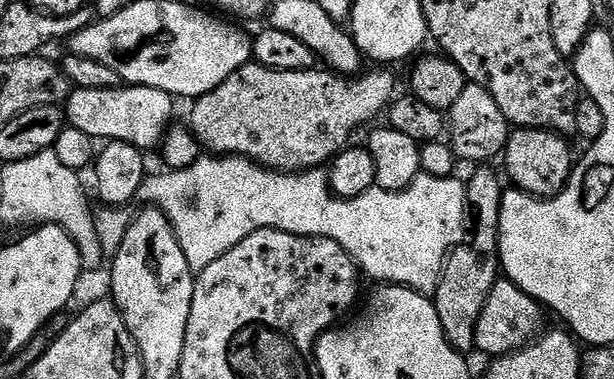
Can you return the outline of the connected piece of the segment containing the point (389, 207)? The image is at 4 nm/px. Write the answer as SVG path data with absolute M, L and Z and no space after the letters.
M205 153L190 167L181 171L172 169L166 175L150 174L141 187L140 202L158 207L173 226L175 237L187 257L187 265L195 273L207 269L211 261L219 261L223 253L235 249L243 237L259 229L279 229L296 235L327 237L339 241L343 249L357 264L381 285L410 287L420 295L436 296L441 280L441 268L444 267L449 252L465 238L467 220L465 218L465 183L457 177L440 179L430 175L418 175L417 180L406 191L380 191L372 187L363 197L339 199L329 189L329 177L324 170L299 171L286 173L271 171L268 167L239 155L218 157Z

